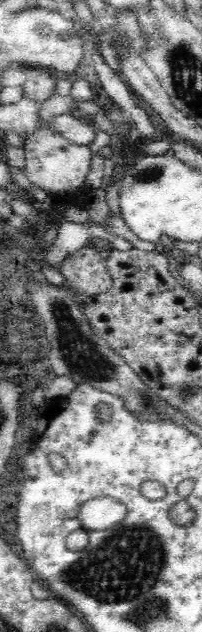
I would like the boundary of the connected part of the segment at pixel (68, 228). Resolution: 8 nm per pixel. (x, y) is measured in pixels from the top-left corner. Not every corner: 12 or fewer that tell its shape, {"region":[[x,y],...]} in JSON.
{"region":[[61,216],[55,243],[43,256],[57,266],[81,246],[101,239],[118,251],[134,248],[97,222]]}

